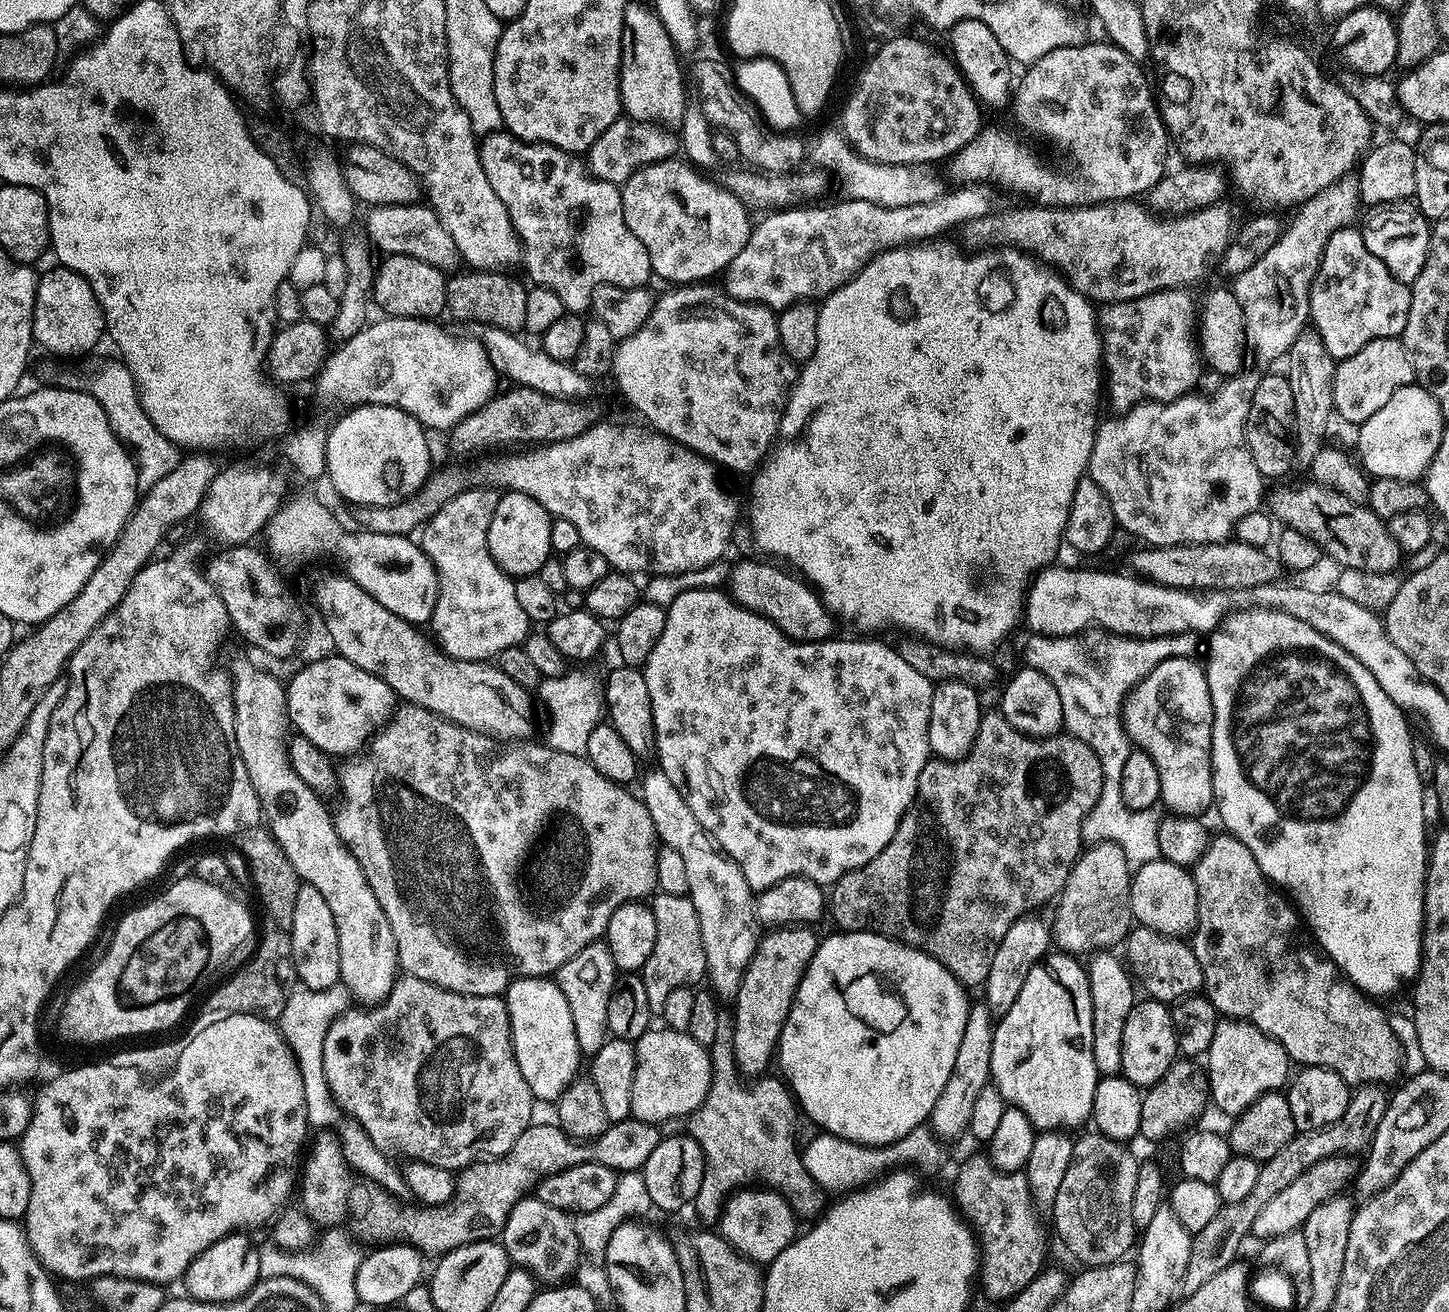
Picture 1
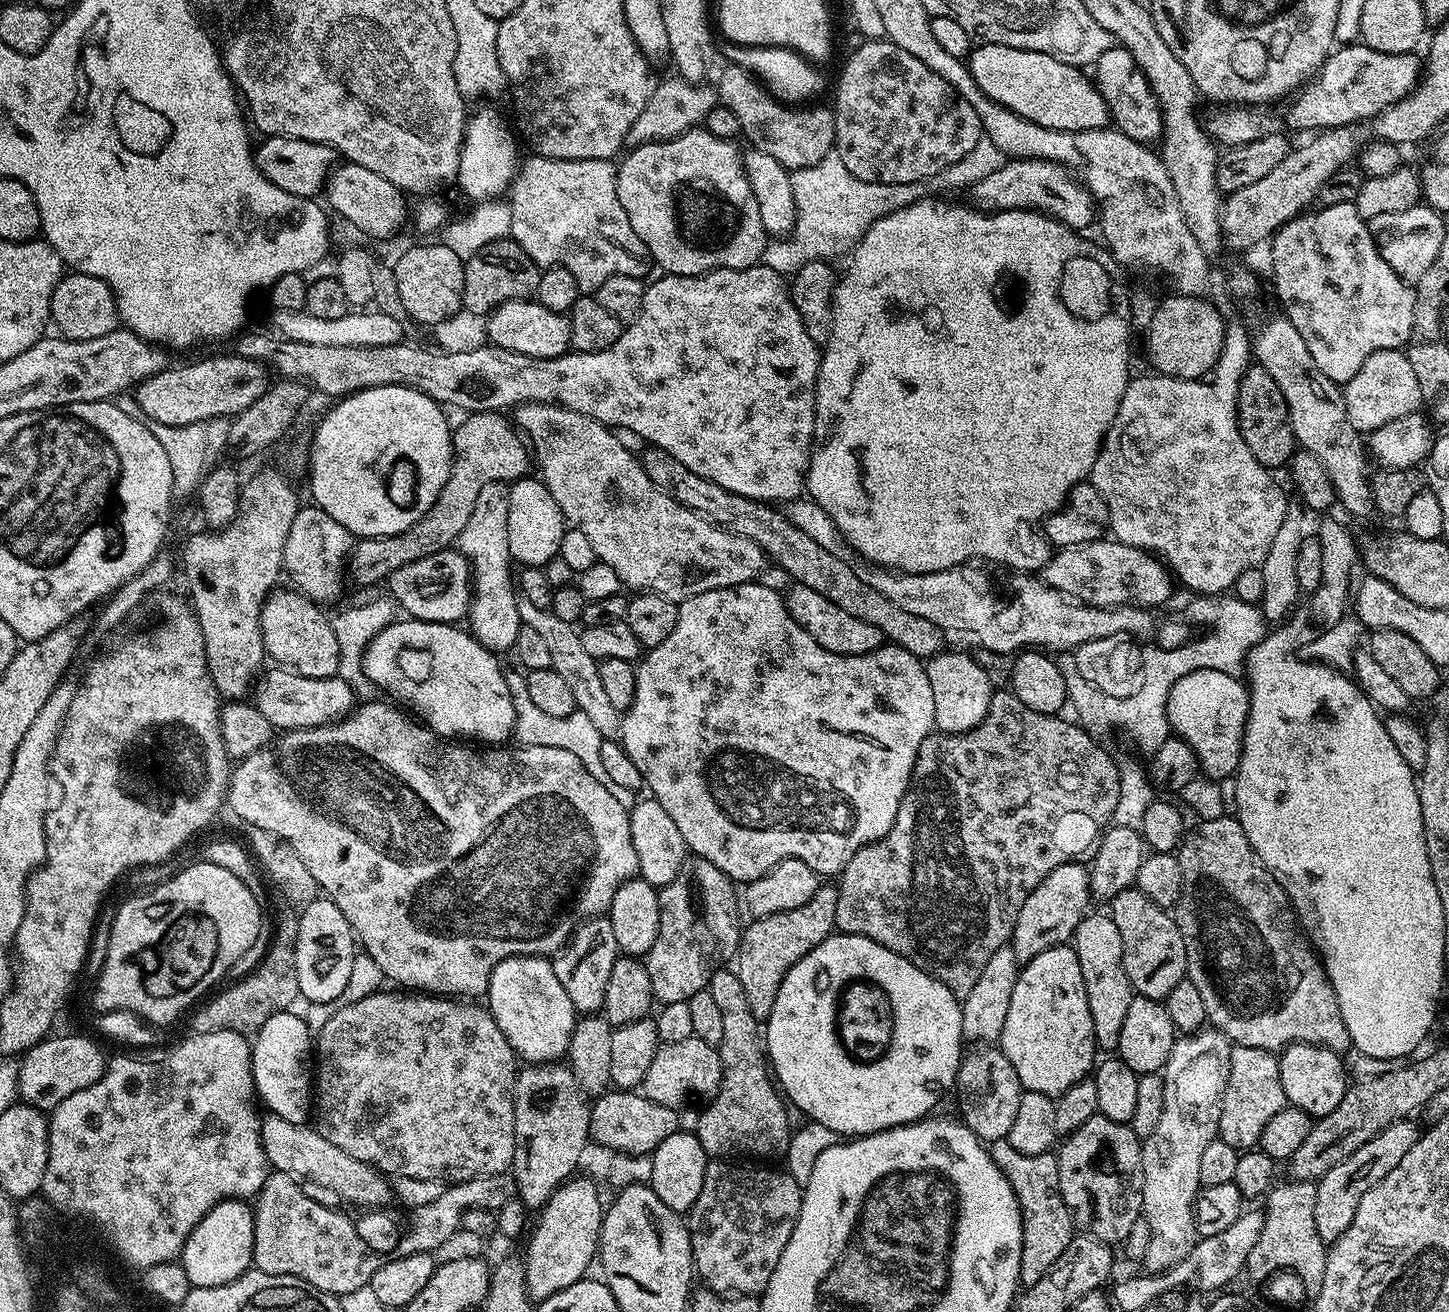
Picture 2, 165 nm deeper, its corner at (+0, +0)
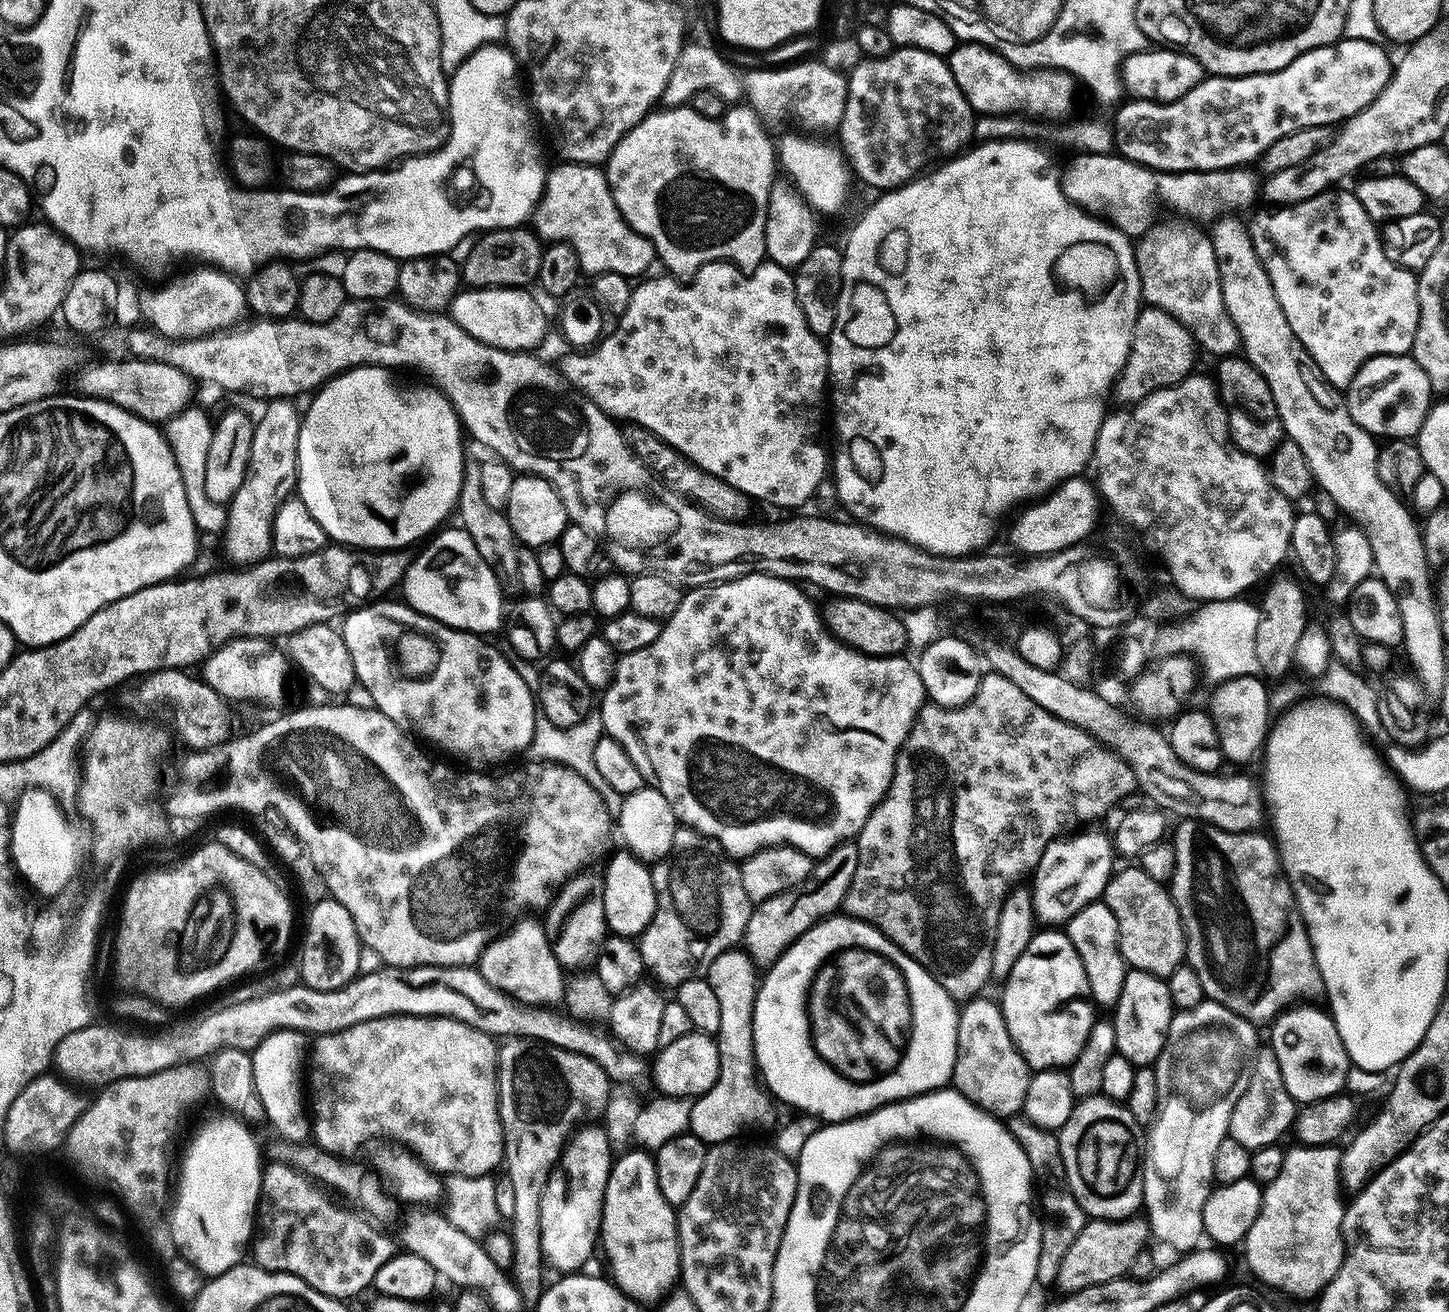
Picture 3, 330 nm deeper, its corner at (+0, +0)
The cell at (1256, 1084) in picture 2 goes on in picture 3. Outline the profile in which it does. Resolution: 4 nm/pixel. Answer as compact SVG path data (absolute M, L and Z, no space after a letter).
M1261 1047L1256 1053L1254 1074L1250 1078L1250 1086L1246 1086L1246 1094L1238 1100L1238 1106L1230 1114L1228 1135L1233 1136L1242 1146L1255 1150L1262 1146L1277 1143L1284 1131L1293 1127L1298 1105L1286 1090L1286 1082L1282 1082L1282 1070L1278 1070L1278 1058L1271 1047Z

